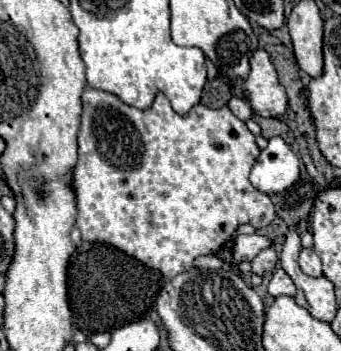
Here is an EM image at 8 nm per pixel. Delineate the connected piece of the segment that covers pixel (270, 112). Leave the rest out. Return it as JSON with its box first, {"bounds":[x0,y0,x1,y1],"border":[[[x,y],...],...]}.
{"bounds":[234,49,288,117],"border":[[[258,49],[250,59],[250,77],[238,81],[234,89],[248,93],[248,101],[260,117],[280,117],[288,109],[286,89],[278,81],[278,71],[270,59],[270,53]]]}

